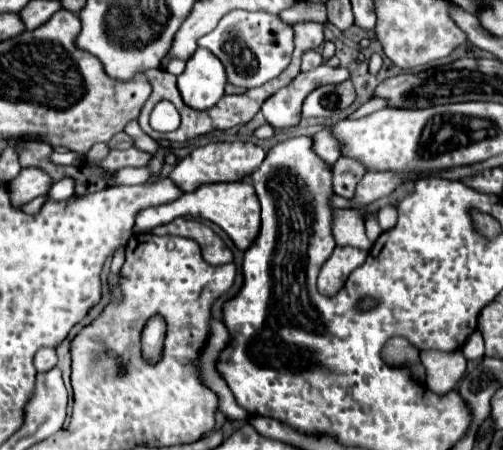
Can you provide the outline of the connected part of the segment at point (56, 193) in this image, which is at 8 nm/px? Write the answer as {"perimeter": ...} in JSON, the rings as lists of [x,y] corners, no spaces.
{"perimeter":[[[63,179],[63,181],[55,183],[55,185],[51,187],[51,191],[47,193],[47,197],[49,197],[51,201],[63,201],[63,199],[73,197],[73,183],[71,183],[71,179]]]}

